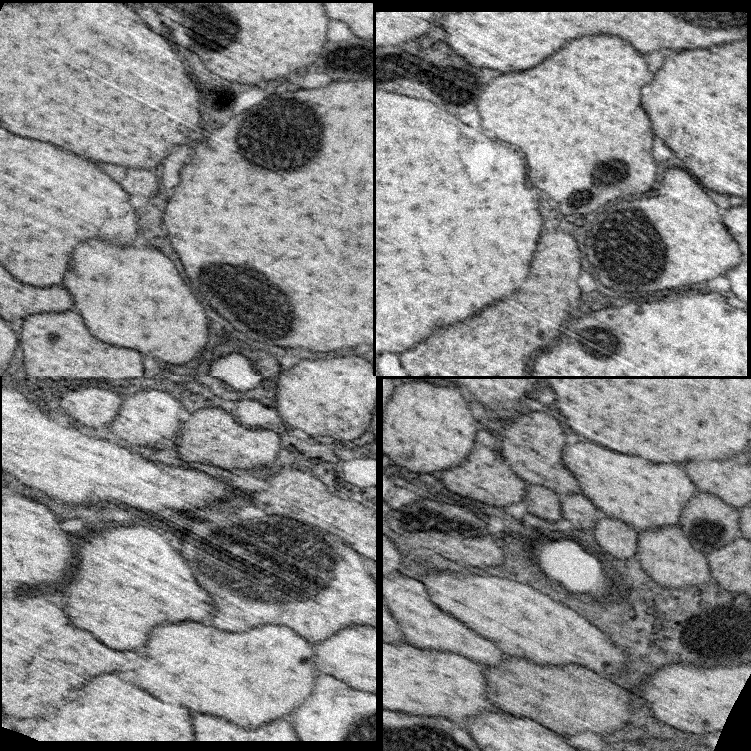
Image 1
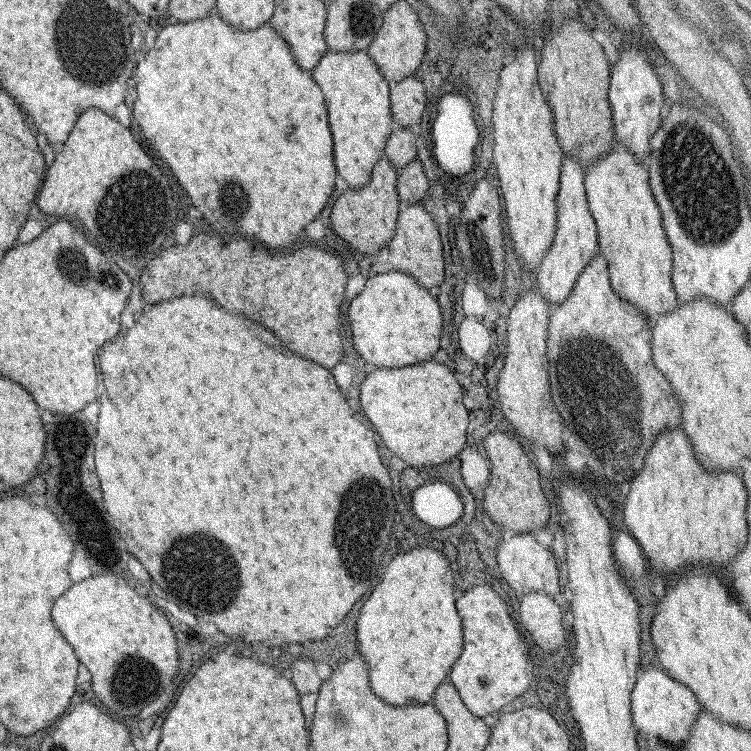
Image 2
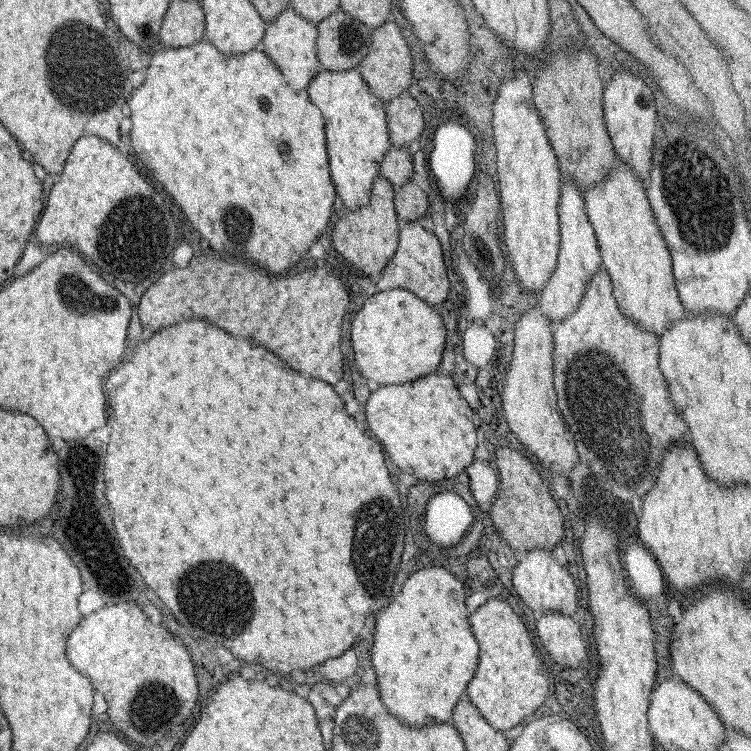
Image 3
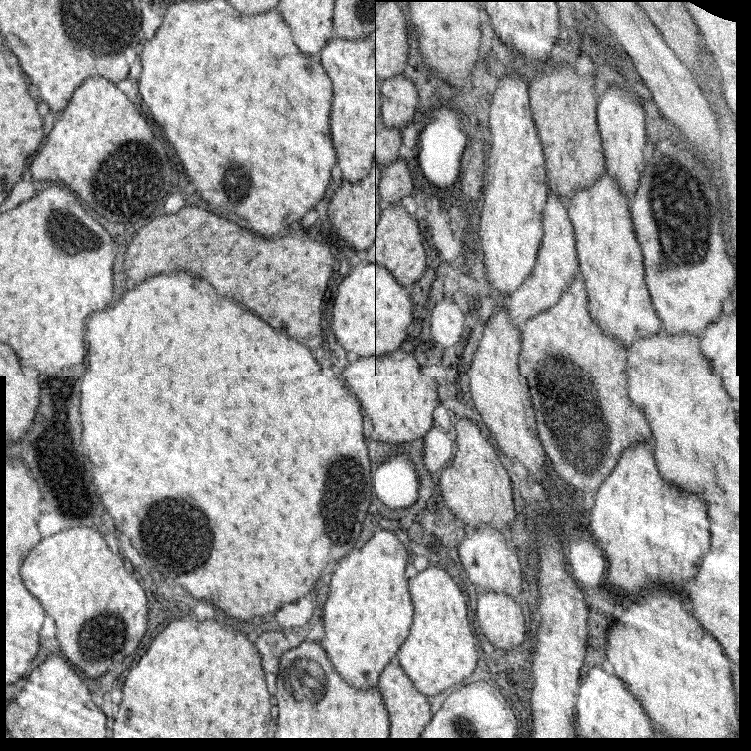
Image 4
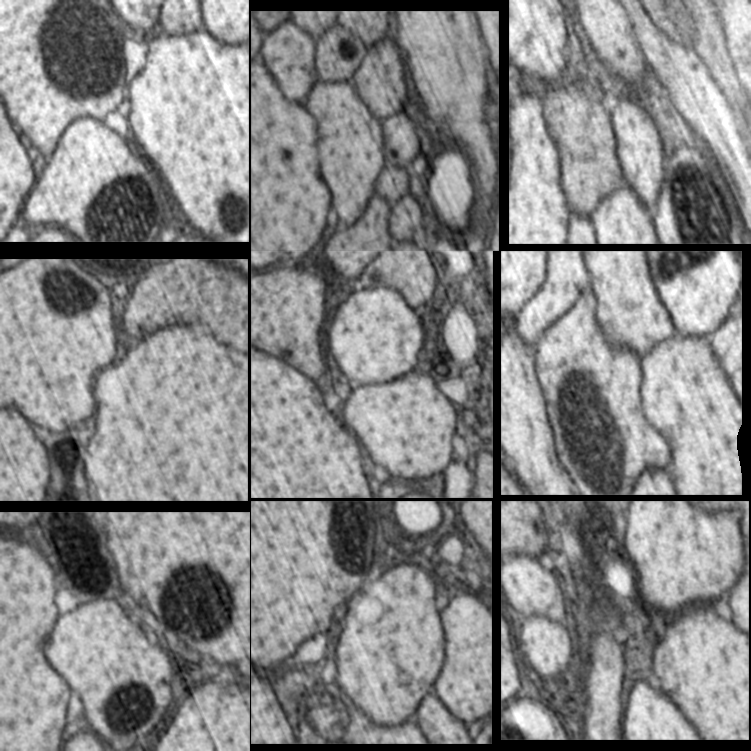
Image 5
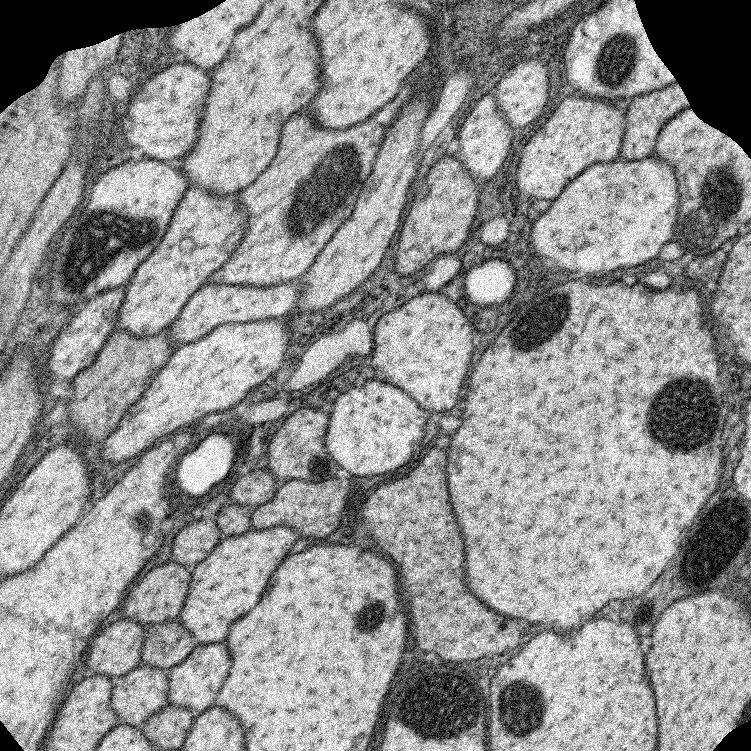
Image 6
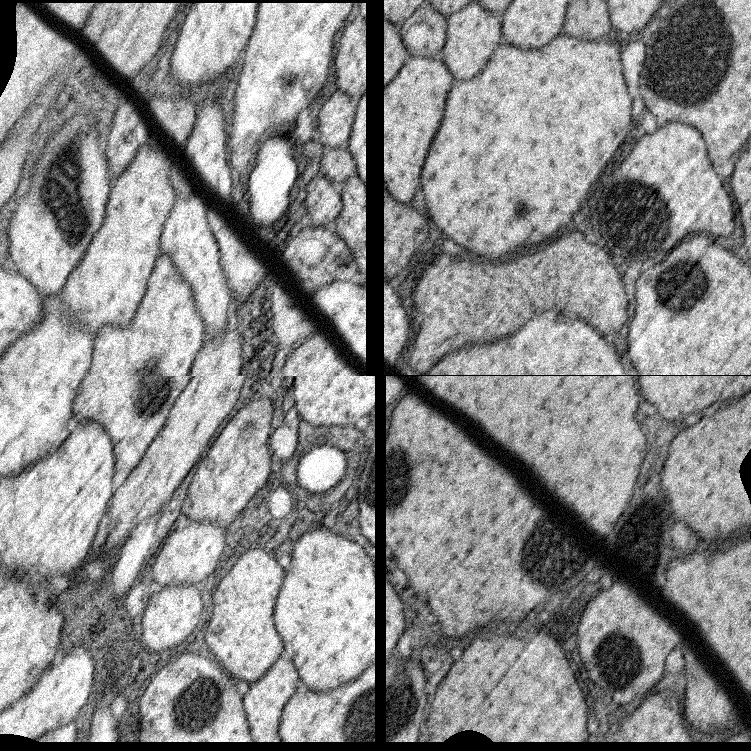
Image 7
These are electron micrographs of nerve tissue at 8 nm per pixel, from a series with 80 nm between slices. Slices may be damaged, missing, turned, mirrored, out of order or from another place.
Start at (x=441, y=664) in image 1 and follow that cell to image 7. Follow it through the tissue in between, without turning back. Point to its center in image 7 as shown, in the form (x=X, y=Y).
(x=108, y=283)

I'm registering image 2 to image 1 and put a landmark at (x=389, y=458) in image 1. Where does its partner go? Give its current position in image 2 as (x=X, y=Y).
(x=444, y=334)

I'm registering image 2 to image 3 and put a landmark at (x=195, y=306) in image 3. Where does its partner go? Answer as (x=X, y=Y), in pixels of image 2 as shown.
(x=191, y=287)

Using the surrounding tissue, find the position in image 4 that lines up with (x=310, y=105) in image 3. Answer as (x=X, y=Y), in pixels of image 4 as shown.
(x=322, y=64)

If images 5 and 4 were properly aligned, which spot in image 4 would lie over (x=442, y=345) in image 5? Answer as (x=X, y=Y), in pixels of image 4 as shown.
(x=425, y=334)

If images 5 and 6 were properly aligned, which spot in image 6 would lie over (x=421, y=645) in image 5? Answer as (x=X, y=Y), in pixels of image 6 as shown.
(x=582, y=199)

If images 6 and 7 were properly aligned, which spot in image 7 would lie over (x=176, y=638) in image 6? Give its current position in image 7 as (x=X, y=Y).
(x=424, y=37)

